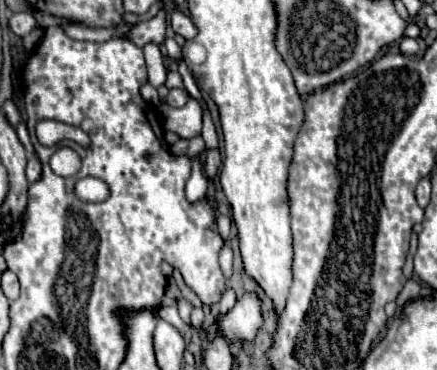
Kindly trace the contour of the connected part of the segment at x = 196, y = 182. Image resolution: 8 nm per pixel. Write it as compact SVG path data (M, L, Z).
M195 157L191 177L189 177L187 187L185 187L185 197L189 203L197 203L199 199L205 197L205 193L207 193L207 177L203 175L203 167L201 167L199 157Z

